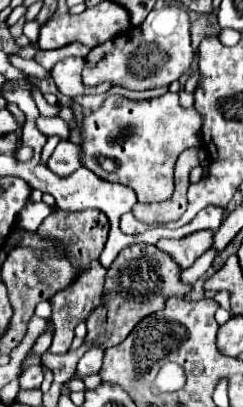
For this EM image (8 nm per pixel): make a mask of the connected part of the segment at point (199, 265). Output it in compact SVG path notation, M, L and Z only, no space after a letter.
M209 248L209 252L205 252L191 268L187 268L185 270L185 274L183 274L183 280L185 282L189 282L189 284L195 284L195 280L213 264L213 260L215 260L215 256L217 256L217 250L215 248Z

